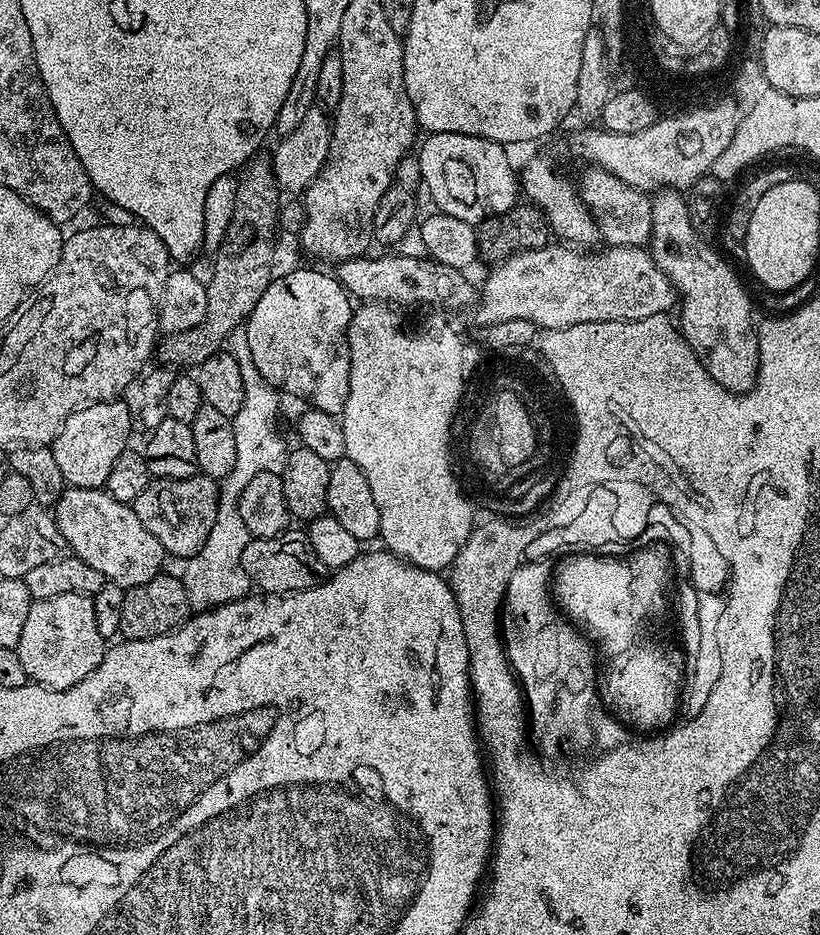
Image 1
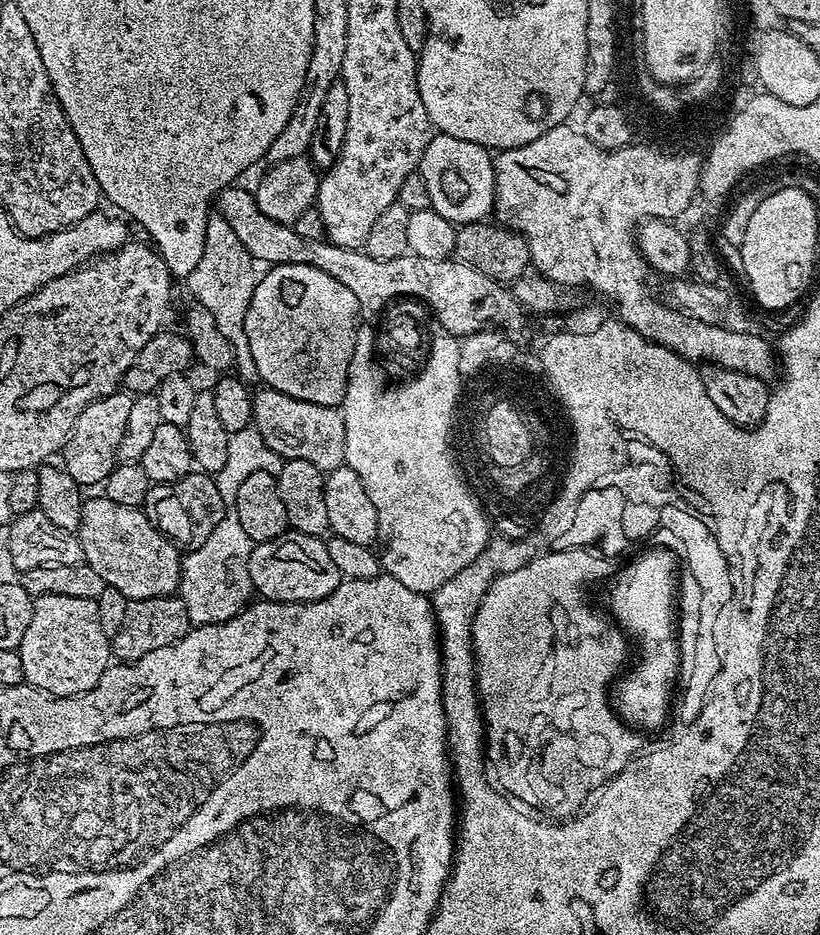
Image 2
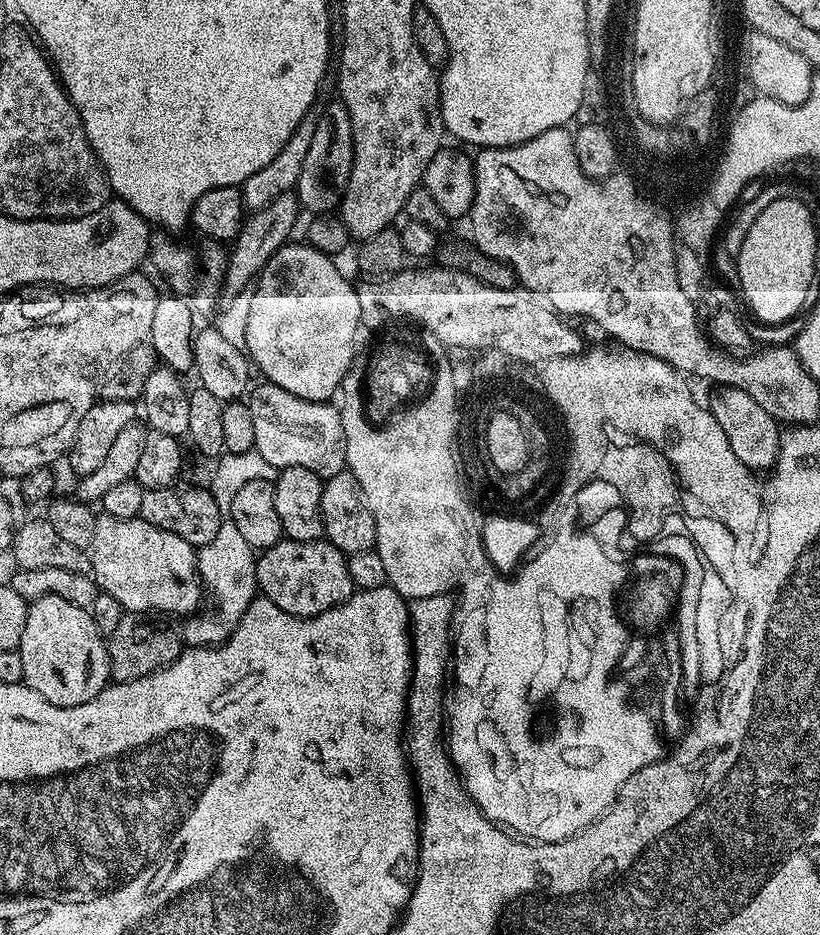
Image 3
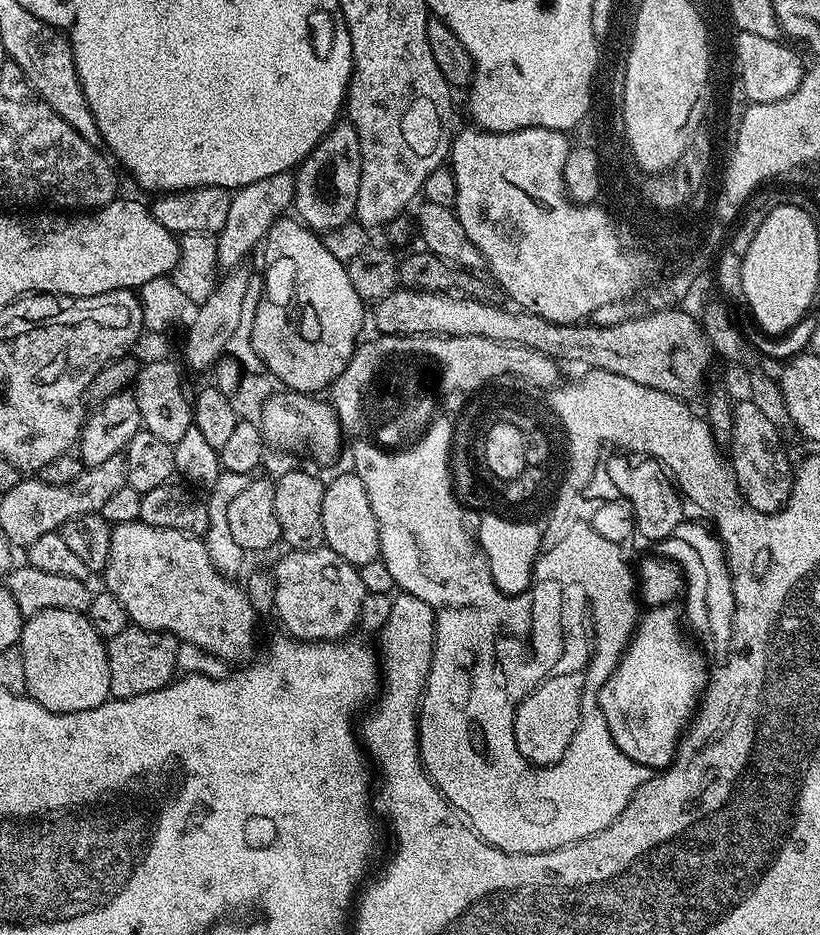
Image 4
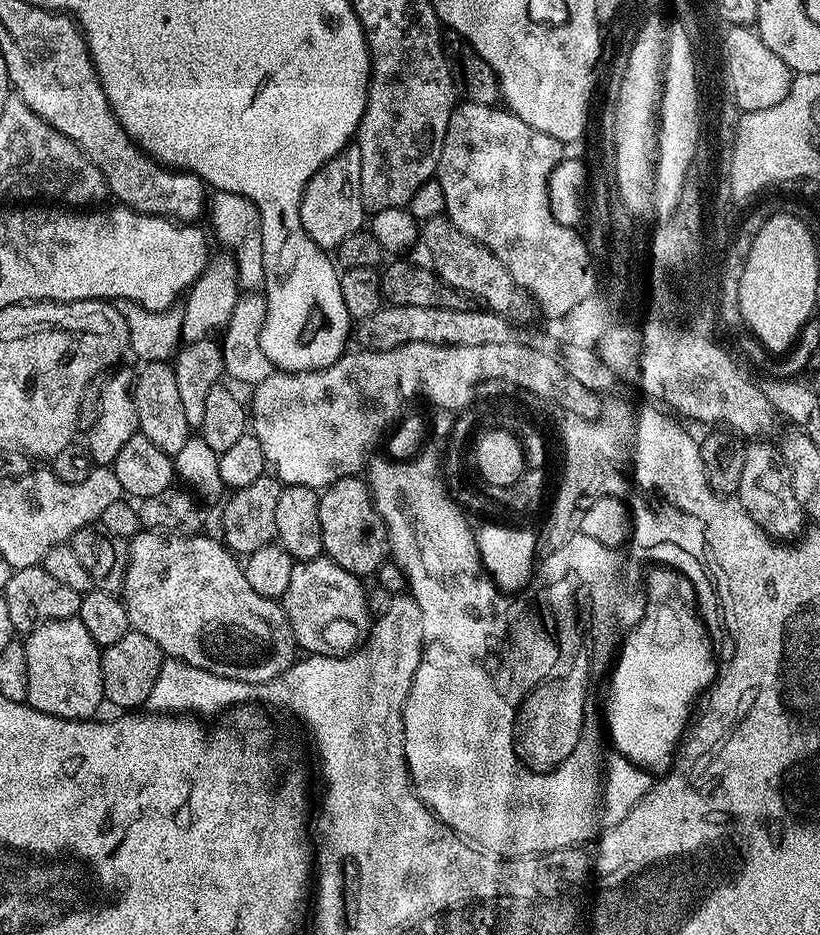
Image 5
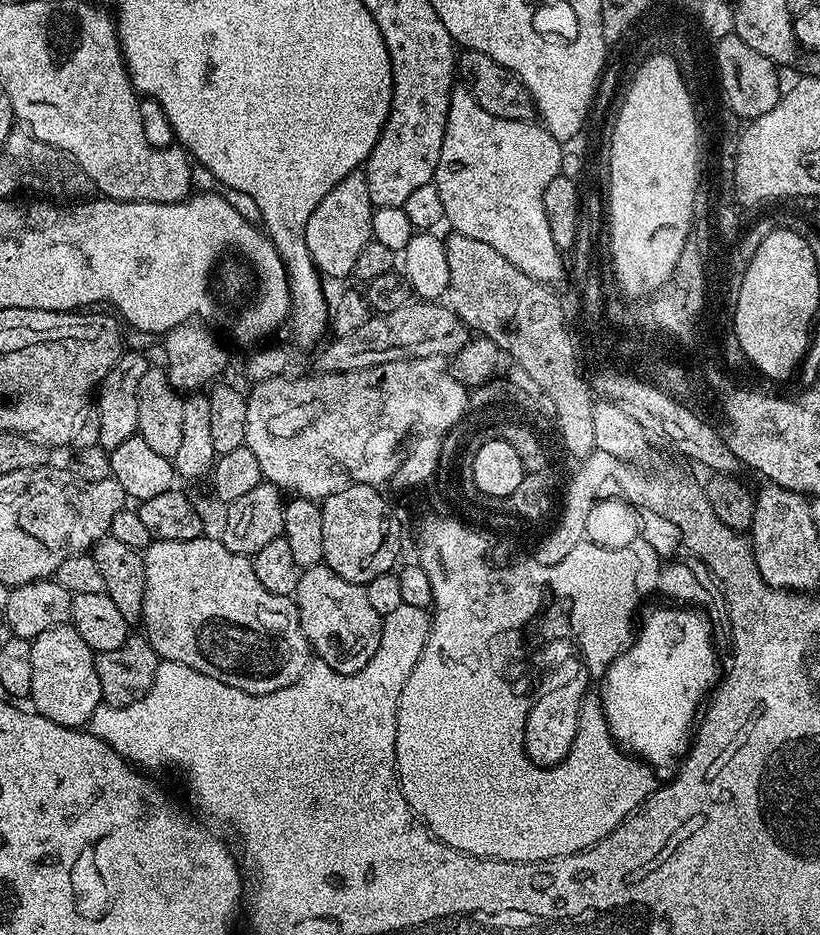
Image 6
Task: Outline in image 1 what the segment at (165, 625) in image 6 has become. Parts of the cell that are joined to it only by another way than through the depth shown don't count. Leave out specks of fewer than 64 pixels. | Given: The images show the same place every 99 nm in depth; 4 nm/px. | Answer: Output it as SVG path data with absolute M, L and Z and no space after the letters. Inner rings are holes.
M65 487L55 502L54 515L71 555L94 566L107 583L127 590L161 575L163 568L160 567L166 561L164 547L150 530L146 530L146 526L142 526L142 518L138 518L133 505L118 502L104 488Z

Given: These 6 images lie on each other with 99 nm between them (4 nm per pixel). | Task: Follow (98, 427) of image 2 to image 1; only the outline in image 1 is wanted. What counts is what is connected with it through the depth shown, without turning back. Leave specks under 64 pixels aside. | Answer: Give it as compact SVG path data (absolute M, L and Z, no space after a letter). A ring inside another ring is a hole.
M113 398L111 400L97 400L95 404L86 404L83 408L76 409L66 418L66 422L60 428L60 433L54 437L51 442L51 450L54 454L54 462L58 462L58 470L62 470L62 478L64 479L65 485L71 486L73 488L104 488L104 483L106 478L110 478L110 469L114 467L114 462L118 462L118 454L129 451L130 444L128 444L128 439L132 436L132 420L134 424L134 412L127 408L123 404L123 399Z

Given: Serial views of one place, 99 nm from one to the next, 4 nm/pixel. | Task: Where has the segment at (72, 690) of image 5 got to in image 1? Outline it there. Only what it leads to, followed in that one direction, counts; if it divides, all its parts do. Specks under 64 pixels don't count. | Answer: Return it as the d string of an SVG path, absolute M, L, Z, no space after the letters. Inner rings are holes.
M58 594L58 598L33 600L30 615L26 617L26 626L22 629L22 638L16 647L18 658L22 658L22 667L26 669L29 681L41 688L69 688L86 674L90 674L102 662L106 651L106 638L98 634L98 622L94 622L94 602L91 596L82 594Z

